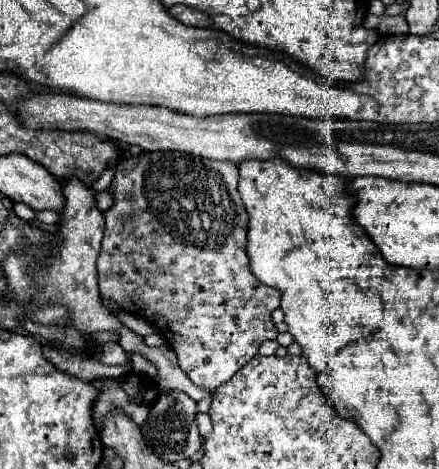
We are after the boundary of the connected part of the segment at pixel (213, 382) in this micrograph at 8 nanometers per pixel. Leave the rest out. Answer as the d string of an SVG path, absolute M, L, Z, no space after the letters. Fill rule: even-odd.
M180 151L142 153L118 163L110 189L114 193L114 205L104 211L106 229L98 255L102 297L116 301L122 309L152 323L176 351L180 367L190 381L216 391L258 355L258 347L264 341L276 339L278 329L270 313L280 307L282 297L280 291L266 287L250 271L250 259L246 255L248 213L238 193L238 165Z

